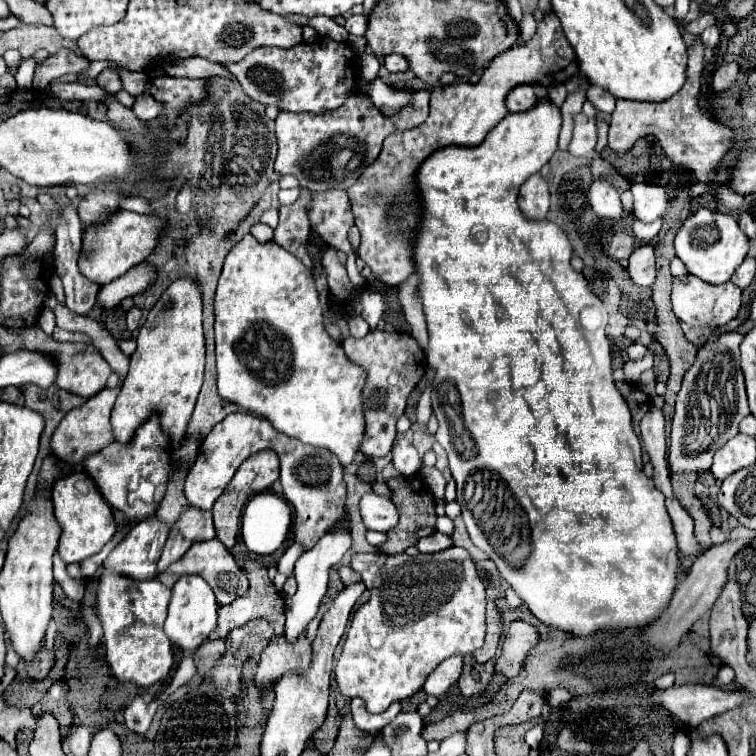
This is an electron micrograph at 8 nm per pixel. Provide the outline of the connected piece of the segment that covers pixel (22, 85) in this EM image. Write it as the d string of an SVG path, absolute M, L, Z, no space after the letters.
M26 59L20 69L15 74L16 92L22 93L33 87L33 75L36 61L34 59Z

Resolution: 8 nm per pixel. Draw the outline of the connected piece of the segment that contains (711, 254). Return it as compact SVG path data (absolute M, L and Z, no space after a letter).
M698 209L694 215L690 215L684 221L680 233L676 235L674 247L676 247L676 255L682 259L682 263L692 275L700 277L706 283L716 285L730 281L736 267L744 261L748 253L748 237L738 227L736 217L732 217L730 213Z

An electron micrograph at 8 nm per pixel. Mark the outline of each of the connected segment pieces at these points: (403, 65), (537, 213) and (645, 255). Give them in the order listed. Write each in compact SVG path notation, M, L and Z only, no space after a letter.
M386 55L386 69L388 71L408 71L408 59L404 55Z
M534 173L524 181L520 187L518 197L520 209L530 219L544 219L550 207L550 191L548 191L548 179L540 173Z
M644 245L638 247L632 255L630 255L630 265L628 265L628 273L632 277L632 281L640 287L652 287L654 277L656 277L656 259L654 259L654 247Z

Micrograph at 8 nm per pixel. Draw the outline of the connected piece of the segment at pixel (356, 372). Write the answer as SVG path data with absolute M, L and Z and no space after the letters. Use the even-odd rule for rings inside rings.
M246 235L226 257L224 261L224 269L222 269L222 275L220 275L220 281L218 281L218 291L216 291L216 301L214 301L214 313L216 313L216 323L214 323L214 331L216 331L216 365L218 365L218 393L226 399L226 401L232 401L236 405L240 405L242 409L254 413L254 415L260 415L264 419L268 419L274 429L278 429L280 433L286 433L290 437L296 437L308 445L322 445L322 447L328 447L338 459L342 465L348 465L354 461L356 453L360 451L360 443L364 439L364 433L366 433L366 419L364 419L364 401L362 401L362 389L366 385L366 371L356 365L354 361L348 359L348 355L344 353L344 347L340 341L332 339L324 327L324 315L322 315L322 307L320 307L320 301L318 301L318 291L316 291L316 285L314 285L314 277L312 273L302 265L302 261L298 261L292 253L288 253L286 249L278 247L274 241L270 243L264 243L260 245L252 235ZM248 331L254 331L256 335L256 341L252 345L246 345L244 343L244 337ZM270 367L284 367L284 371L288 373L284 377L282 383L274 385L270 381Z

